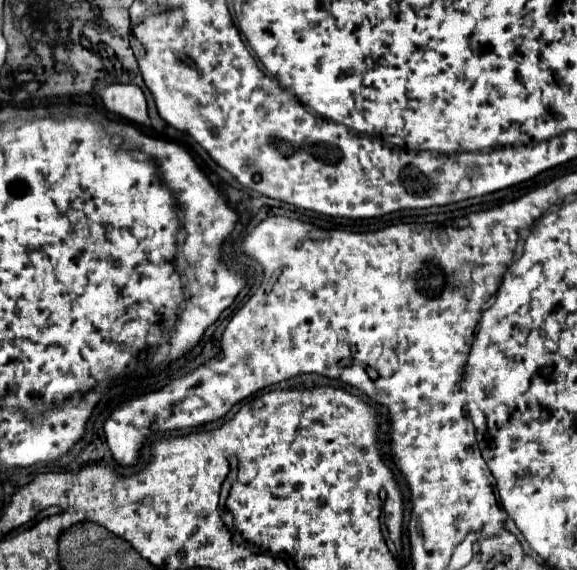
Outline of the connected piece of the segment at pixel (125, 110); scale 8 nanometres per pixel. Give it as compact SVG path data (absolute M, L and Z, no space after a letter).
M111 84L101 94L107 112L139 126L149 126L147 102L139 86L133 84Z

